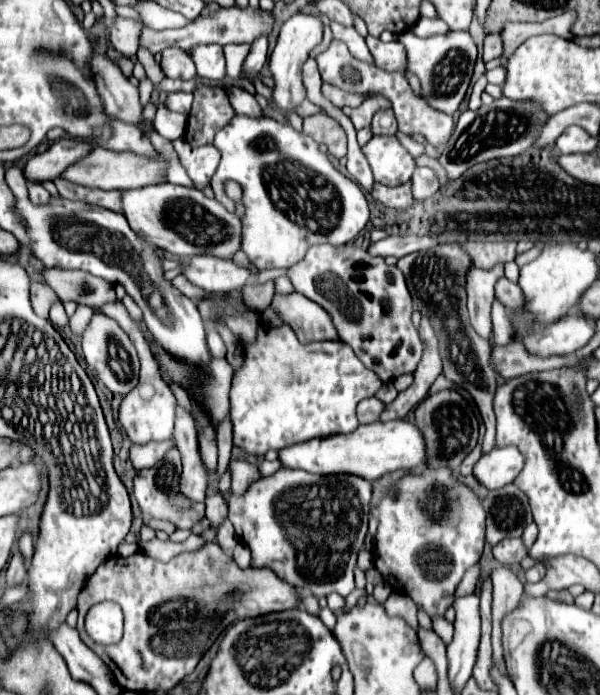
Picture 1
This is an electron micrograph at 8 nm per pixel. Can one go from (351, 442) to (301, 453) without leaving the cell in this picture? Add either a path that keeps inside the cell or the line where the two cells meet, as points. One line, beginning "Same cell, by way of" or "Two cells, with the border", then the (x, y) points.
Same cell, by way of (306, 453)

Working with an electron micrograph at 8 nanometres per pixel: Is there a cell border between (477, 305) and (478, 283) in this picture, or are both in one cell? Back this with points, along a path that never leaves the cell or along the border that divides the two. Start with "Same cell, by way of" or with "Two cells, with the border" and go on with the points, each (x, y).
Same cell, by way of (479, 295)

